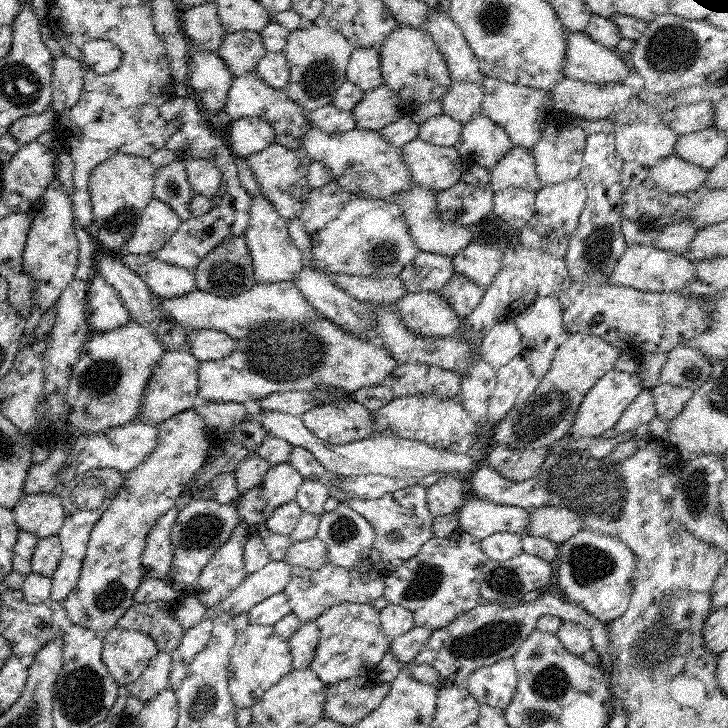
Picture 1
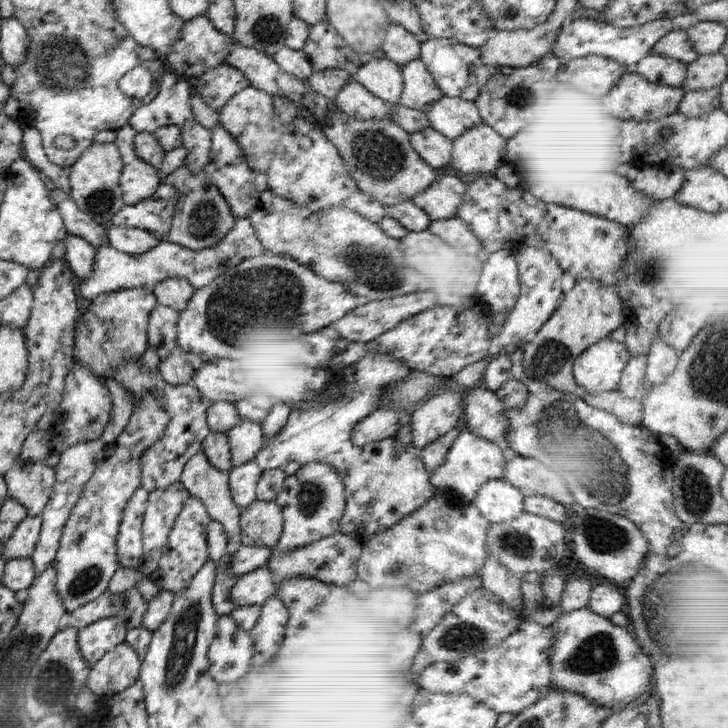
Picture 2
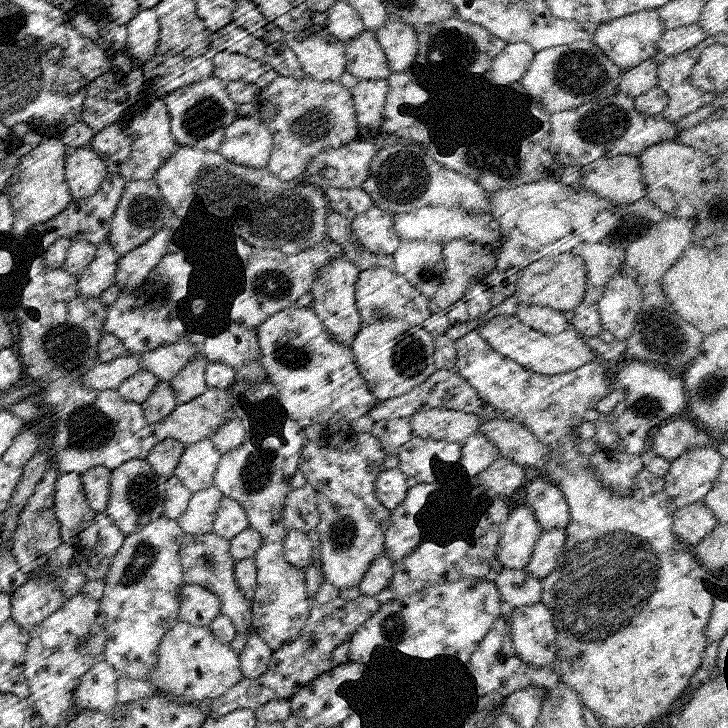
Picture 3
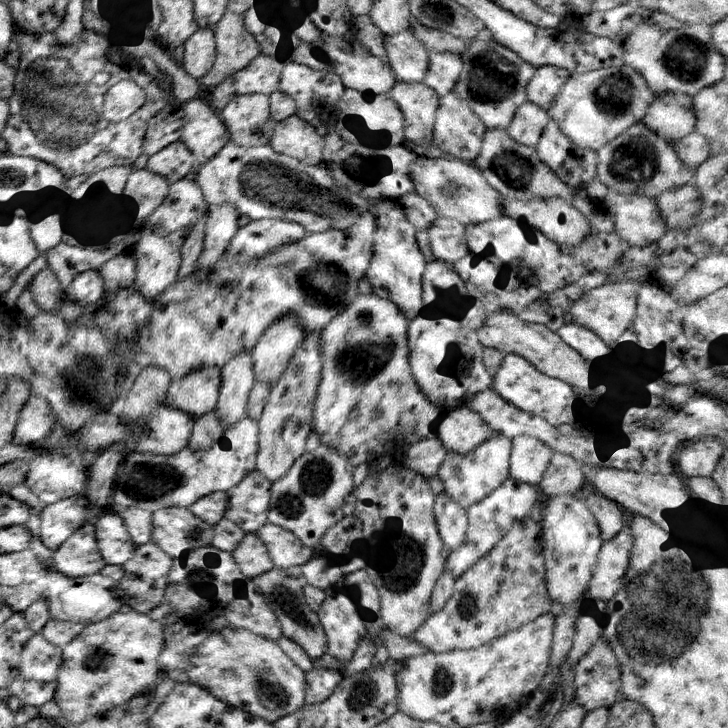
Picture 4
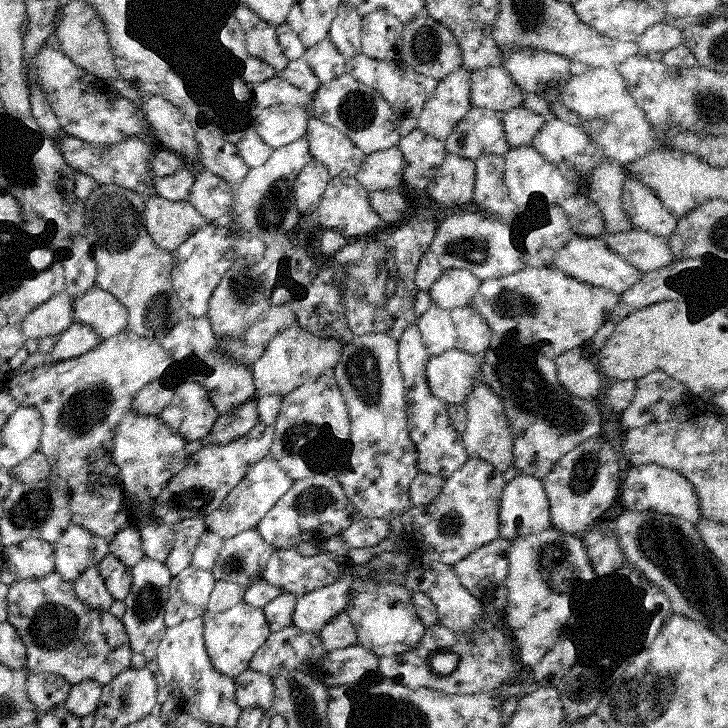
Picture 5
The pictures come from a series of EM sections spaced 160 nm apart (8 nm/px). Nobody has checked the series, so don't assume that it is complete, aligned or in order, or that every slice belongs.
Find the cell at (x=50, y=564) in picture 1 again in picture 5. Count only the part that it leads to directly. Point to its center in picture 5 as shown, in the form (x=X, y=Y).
(x=33, y=560)

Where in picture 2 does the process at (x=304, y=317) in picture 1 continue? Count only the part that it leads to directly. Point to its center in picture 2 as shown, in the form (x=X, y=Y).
(x=113, y=270)

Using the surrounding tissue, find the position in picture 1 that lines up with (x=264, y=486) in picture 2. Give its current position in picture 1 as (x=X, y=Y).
(x=304, y=518)

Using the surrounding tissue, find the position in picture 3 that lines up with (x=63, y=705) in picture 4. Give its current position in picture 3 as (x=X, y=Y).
(x=26, y=696)

